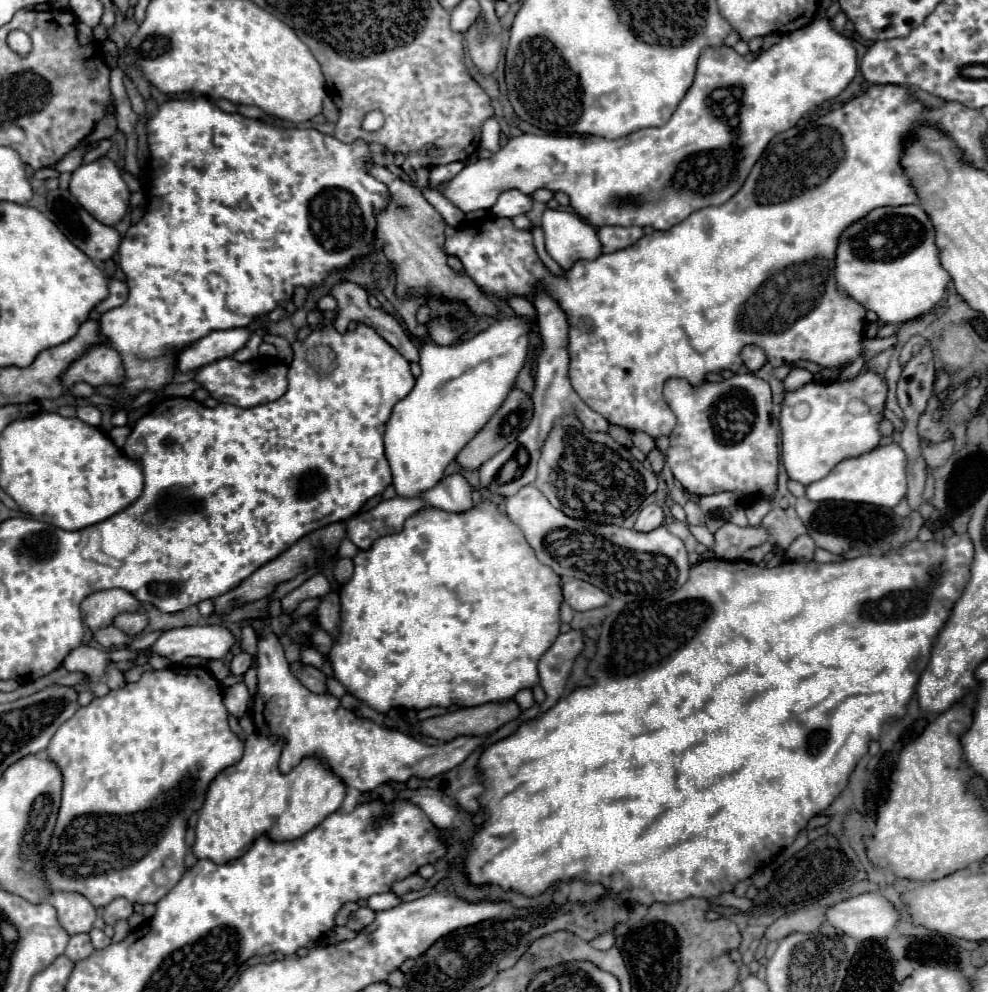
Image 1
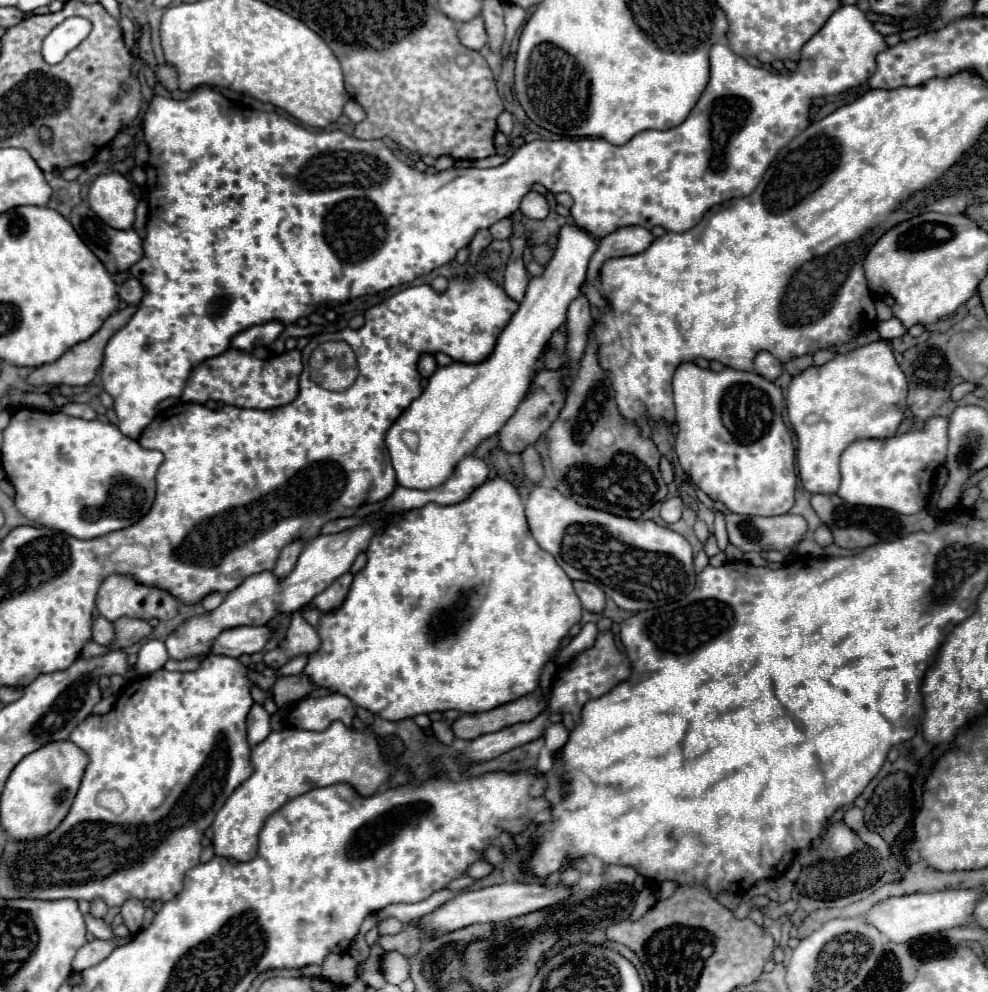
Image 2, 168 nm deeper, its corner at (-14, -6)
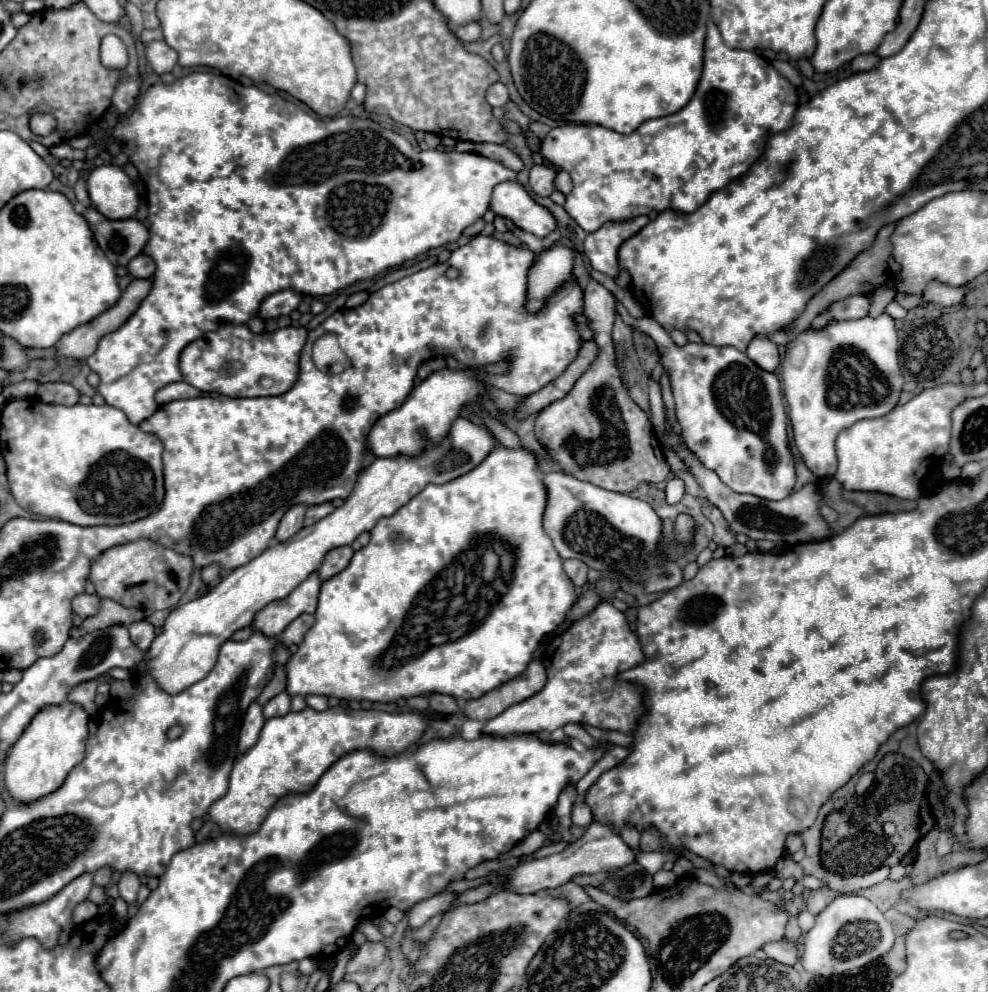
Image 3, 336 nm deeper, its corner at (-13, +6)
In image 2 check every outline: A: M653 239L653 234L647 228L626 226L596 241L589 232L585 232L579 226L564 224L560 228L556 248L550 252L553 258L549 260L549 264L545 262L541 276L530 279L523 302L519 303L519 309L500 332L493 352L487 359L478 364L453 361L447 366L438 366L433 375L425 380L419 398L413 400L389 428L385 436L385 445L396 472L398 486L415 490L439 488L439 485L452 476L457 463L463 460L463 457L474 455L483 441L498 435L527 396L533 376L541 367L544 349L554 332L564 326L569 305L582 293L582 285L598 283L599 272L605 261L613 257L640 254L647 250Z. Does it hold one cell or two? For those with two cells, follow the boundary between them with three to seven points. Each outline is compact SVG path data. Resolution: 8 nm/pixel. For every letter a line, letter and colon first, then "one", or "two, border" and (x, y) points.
A: two, border (598, 241), (595, 251), (588, 262), (586, 282)

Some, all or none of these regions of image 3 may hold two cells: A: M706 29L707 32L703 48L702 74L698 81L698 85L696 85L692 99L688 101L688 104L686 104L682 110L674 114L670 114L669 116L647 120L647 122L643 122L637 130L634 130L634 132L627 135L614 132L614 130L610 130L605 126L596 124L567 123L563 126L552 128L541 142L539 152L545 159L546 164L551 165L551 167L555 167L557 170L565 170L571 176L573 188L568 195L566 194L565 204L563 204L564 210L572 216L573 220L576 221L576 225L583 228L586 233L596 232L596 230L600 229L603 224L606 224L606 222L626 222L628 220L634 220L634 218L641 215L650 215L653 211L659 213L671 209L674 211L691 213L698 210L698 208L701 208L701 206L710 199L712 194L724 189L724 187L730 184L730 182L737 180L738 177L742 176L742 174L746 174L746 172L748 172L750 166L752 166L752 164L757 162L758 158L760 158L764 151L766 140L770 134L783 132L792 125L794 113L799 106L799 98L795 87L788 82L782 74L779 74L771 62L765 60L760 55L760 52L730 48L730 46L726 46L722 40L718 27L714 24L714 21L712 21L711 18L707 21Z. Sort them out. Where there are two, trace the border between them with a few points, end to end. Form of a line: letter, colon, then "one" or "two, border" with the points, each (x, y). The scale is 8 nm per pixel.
A: one

